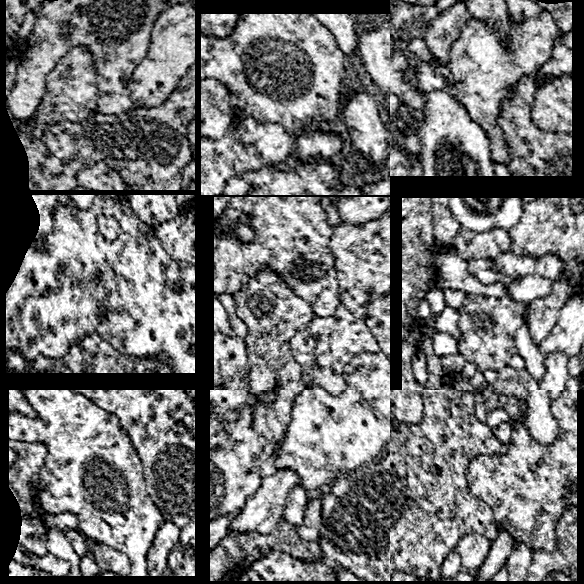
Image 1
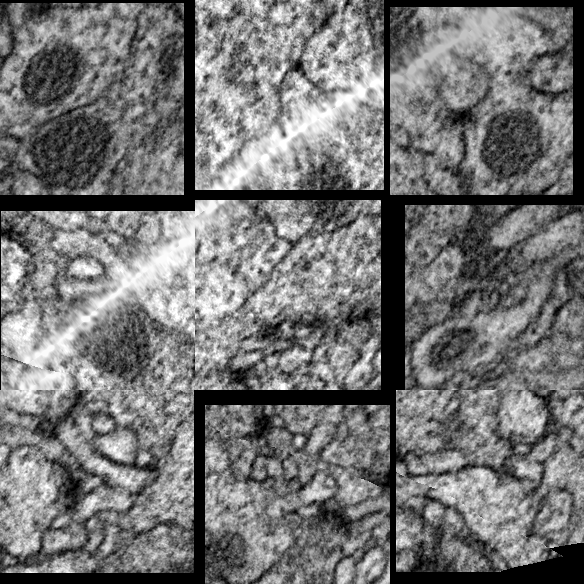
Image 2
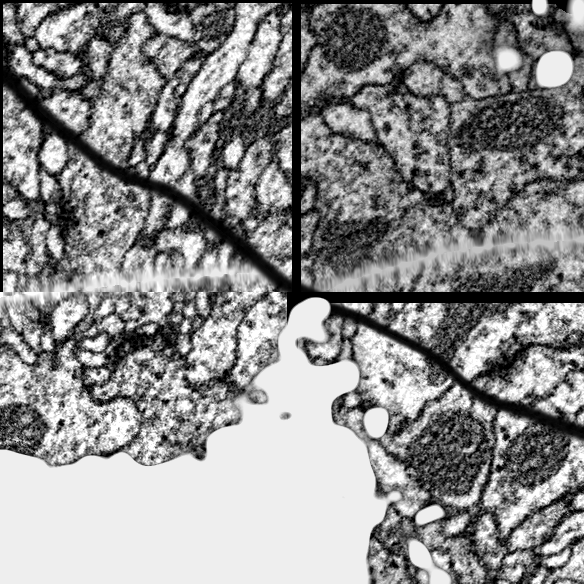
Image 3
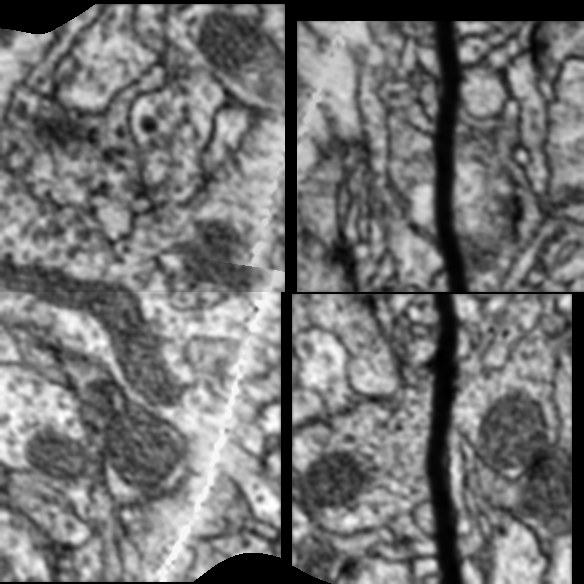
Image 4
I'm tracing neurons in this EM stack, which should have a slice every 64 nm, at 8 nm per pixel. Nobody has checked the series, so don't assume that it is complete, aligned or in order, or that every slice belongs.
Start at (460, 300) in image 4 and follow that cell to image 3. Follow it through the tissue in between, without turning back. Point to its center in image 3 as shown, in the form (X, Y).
(65, 316)

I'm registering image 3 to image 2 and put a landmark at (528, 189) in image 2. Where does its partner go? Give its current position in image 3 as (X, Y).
(311, 26)

